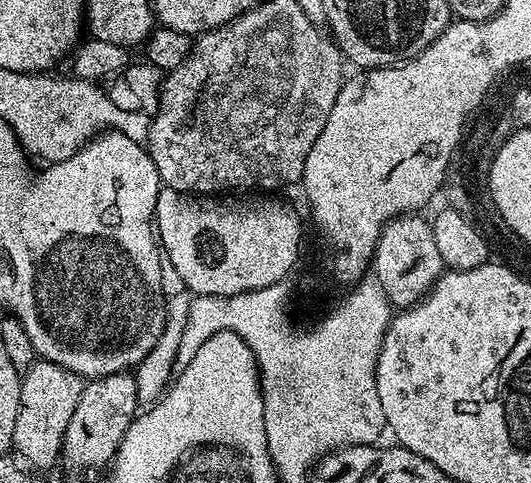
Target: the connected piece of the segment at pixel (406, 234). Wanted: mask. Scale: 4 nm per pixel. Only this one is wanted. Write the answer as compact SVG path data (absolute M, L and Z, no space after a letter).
M407 214L388 221L382 228L378 245L374 247L372 276L395 309L413 308L425 298L444 271L440 249L436 246L436 238L432 238L430 226L431 221L425 220L422 214Z

